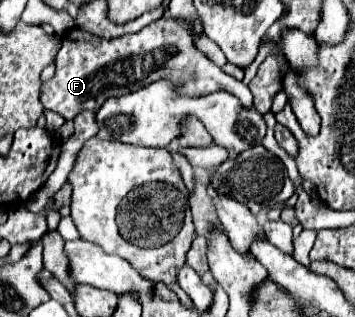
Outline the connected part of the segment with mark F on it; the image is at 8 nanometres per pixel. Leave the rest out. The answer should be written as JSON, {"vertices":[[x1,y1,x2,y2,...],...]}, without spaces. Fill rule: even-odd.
{"vertices":[[167,17,151,21,135,35,123,35,117,39,103,39,75,27,65,33,55,65,57,71,53,79,43,83,39,99,45,109,59,113,67,121,75,119,83,111,97,111,109,97,123,97,155,83,157,79,169,79,177,83,179,91,187,95,229,91,237,95,245,107,253,107,249,87,235,77,225,75,193,45,185,25],[111,61,117,61,117,67,113,67]]}

